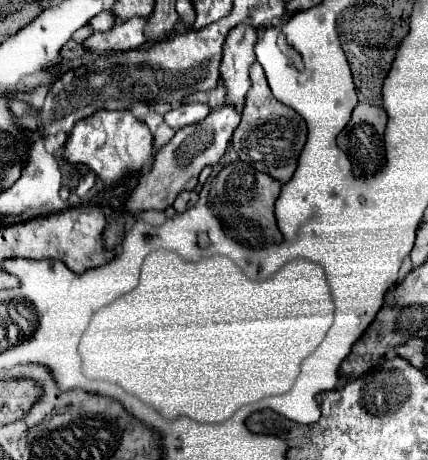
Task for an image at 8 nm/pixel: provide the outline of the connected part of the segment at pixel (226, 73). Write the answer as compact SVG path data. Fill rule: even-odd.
M242 23L242 27L234 27L234 31L230 31L226 39L226 47L224 47L220 77L226 87L226 105L238 111L244 107L246 93L252 87L248 69L256 61L254 39L258 39L258 31Z

